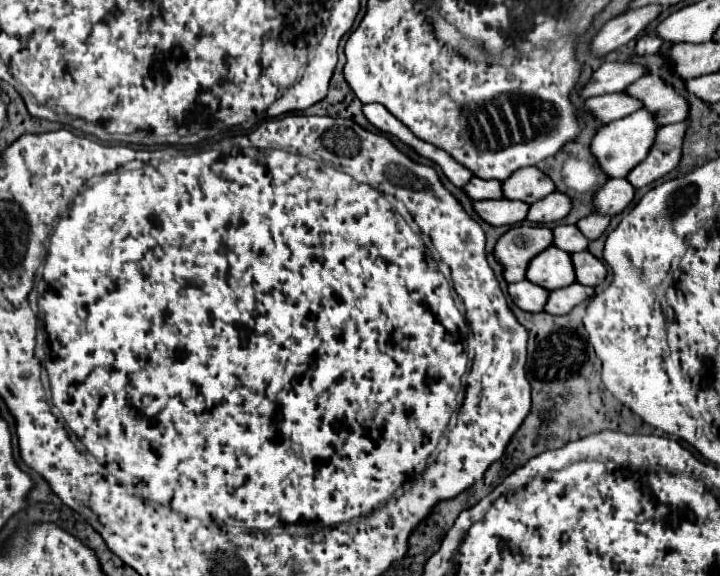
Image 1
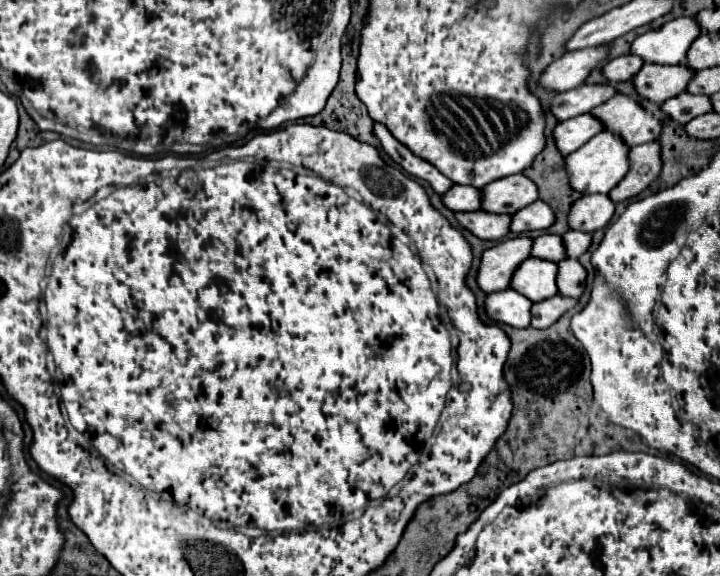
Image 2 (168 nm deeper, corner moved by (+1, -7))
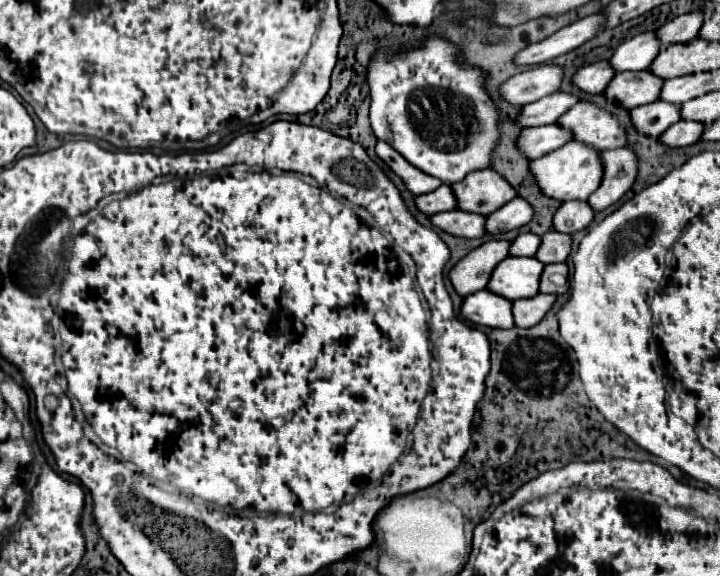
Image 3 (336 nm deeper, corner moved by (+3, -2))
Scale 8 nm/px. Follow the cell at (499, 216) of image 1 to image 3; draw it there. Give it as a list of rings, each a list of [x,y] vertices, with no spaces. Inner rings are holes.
[[[450,210],[450,212],[440,212],[430,218],[432,226],[448,232],[458,238],[482,238],[484,232],[484,222],[486,218],[480,214],[470,214],[462,210]]]

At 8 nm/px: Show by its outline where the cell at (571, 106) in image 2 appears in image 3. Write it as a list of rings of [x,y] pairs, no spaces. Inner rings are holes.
[[[554,92],[550,96],[540,98],[538,102],[526,104],[520,114],[518,114],[518,124],[520,128],[530,128],[530,126],[544,126],[544,124],[554,124],[568,108],[572,108],[578,102],[576,96],[564,94],[564,92]]]

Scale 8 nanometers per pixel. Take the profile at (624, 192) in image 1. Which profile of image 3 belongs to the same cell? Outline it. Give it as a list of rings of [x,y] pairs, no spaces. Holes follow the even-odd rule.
[[[564,202],[554,218],[554,230],[562,232],[562,234],[574,234],[578,230],[584,230],[590,222],[594,220],[594,210],[588,206],[588,202]]]

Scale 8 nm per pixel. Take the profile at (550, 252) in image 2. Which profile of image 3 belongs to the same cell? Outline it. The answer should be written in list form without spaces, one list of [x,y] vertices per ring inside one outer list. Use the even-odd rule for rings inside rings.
[[[518,234],[510,242],[510,256],[534,256],[540,246],[540,236],[536,234]]]

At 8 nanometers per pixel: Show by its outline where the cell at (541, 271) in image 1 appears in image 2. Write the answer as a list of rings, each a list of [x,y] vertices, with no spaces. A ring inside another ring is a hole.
[[[530,257],[522,263],[522,267],[516,269],[510,287],[534,303],[544,301],[548,297],[558,295],[556,275],[558,275],[558,263]]]

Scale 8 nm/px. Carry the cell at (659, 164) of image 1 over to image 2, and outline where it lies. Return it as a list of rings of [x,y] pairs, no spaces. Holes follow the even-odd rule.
[[[642,143],[632,147],[630,151],[632,169],[628,175],[608,193],[616,203],[640,195],[654,179],[658,179],[662,171],[662,157],[660,157],[660,143]]]

